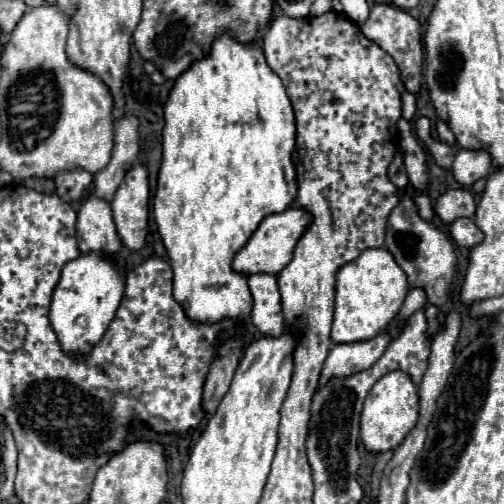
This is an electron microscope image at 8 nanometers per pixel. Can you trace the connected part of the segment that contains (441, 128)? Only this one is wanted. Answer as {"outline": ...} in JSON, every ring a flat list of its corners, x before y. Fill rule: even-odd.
{"outline":[[437,120,437,132,439,132,439,140,441,142,445,142,449,146,455,146,455,136,453,136,453,132,449,130,449,126,445,122]]}

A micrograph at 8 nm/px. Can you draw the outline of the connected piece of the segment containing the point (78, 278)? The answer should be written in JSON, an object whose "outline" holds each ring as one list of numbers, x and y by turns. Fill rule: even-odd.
{"outline":[[81,254,65,264,61,280,55,286,49,320,59,338,61,348,69,356,87,354,103,338,125,292,125,278,117,260,101,254]]}

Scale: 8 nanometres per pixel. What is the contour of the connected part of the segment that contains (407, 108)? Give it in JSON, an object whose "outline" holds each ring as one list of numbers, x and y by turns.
{"outline":[[403,92,403,118,411,120,415,114,415,96,411,92]]}

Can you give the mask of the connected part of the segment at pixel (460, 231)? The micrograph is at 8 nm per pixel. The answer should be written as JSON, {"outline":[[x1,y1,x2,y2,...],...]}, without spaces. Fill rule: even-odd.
{"outline":[[457,218,449,226,449,232,451,232,453,240,457,242,457,246,465,246,465,248,471,248,471,246,475,246,475,244,479,244,483,240,483,234,475,226,473,218]]}

